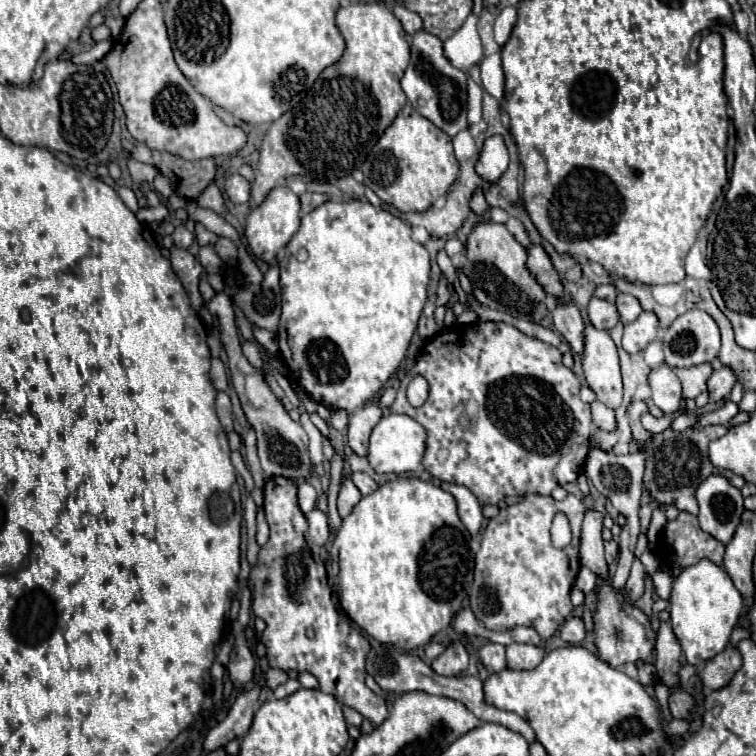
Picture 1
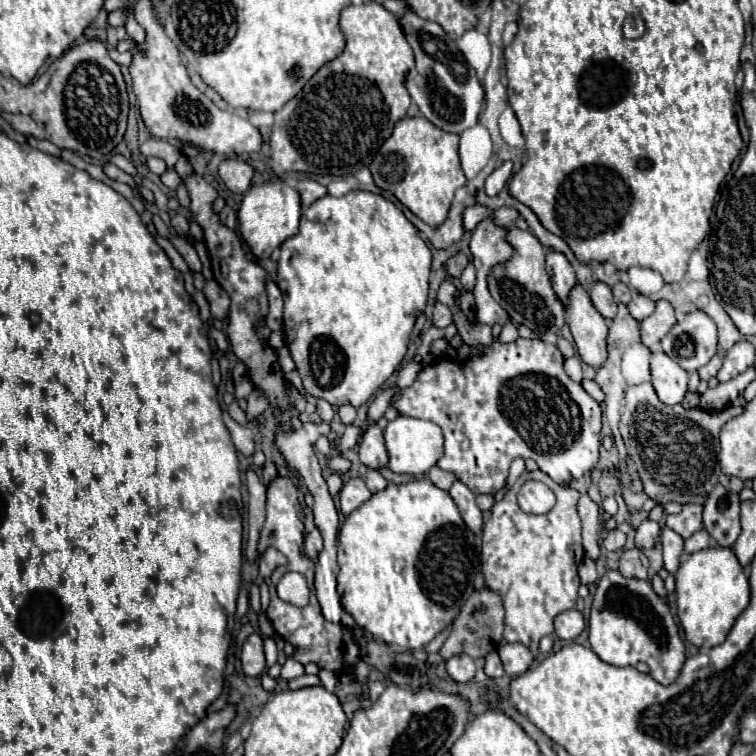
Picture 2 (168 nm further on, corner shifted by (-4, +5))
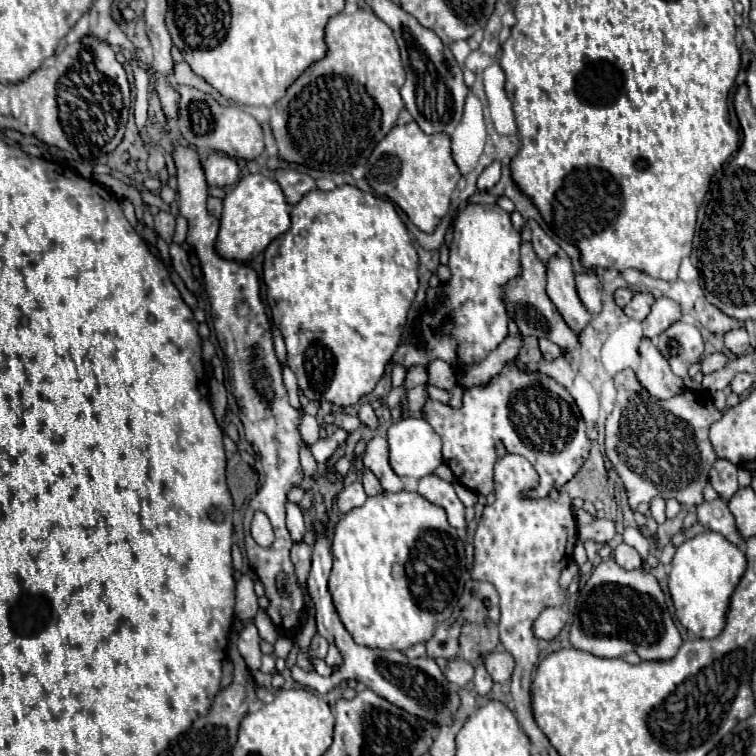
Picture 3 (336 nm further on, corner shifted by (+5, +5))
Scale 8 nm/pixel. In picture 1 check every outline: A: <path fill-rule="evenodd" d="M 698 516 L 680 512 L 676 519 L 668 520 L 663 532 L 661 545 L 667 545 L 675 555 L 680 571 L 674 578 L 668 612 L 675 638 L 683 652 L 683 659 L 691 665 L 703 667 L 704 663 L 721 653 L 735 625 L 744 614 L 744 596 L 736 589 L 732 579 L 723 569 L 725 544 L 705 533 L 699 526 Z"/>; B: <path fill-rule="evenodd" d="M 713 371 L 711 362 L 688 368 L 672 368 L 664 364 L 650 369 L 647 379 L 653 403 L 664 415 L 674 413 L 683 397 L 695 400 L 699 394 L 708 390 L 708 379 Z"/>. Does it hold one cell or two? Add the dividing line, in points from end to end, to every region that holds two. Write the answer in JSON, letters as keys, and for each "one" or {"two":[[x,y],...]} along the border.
{"A":{"two":[[721,566],[708,558],[701,558],[682,570]]},"B":{"two":[[674,368],[673,370],[681,385],[681,394],[683,396]]}}

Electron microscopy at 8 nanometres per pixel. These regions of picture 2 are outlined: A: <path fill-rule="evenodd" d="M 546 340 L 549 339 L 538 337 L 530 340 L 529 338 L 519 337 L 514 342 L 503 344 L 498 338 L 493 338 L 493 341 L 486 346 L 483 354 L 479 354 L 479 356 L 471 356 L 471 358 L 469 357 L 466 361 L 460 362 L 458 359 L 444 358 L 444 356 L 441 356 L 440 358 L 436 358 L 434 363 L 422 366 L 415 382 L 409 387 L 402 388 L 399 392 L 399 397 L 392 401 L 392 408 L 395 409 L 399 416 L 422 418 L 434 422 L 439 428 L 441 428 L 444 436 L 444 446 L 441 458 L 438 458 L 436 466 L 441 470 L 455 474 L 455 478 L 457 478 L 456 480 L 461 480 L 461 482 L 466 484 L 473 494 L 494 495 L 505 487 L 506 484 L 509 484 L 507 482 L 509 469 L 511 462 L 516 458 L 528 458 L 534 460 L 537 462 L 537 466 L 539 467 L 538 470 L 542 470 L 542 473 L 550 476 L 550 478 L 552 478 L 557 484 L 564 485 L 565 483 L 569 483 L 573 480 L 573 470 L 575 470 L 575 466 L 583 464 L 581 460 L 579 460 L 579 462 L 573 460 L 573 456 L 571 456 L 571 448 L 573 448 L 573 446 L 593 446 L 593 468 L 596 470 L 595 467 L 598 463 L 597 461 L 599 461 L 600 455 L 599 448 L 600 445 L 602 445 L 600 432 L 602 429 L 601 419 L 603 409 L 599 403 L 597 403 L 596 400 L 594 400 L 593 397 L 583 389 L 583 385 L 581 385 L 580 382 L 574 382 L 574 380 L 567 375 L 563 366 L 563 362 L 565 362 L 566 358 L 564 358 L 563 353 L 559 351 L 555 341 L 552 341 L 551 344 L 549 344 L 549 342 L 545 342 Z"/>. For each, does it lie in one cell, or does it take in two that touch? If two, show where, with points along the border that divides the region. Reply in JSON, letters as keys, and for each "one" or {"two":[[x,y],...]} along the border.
{"A":"one"}

